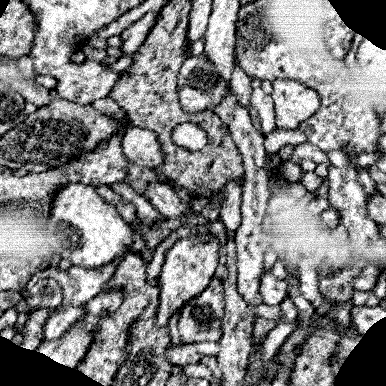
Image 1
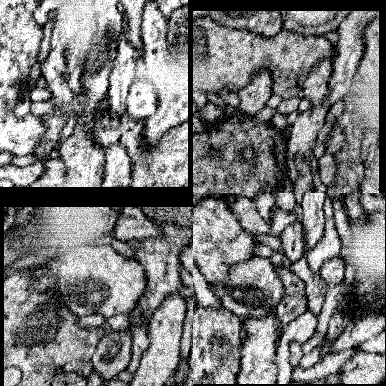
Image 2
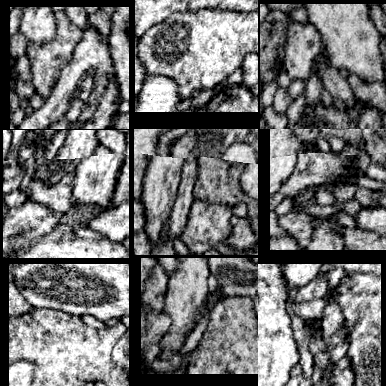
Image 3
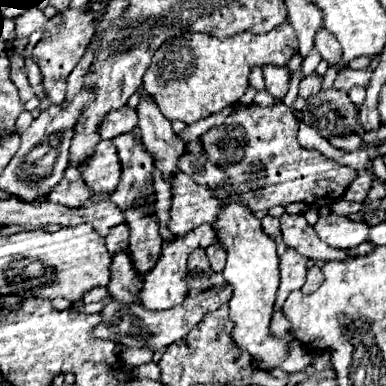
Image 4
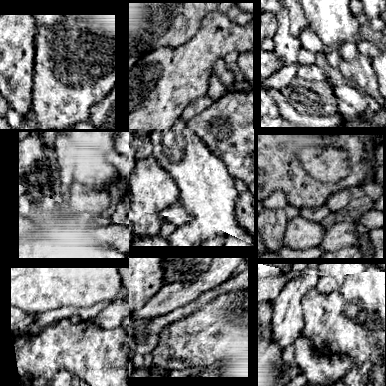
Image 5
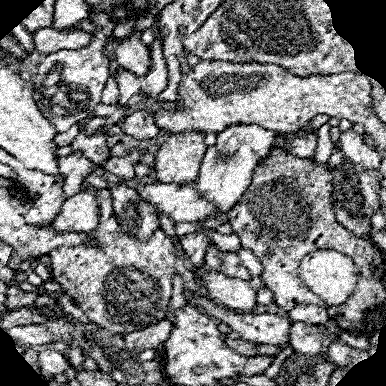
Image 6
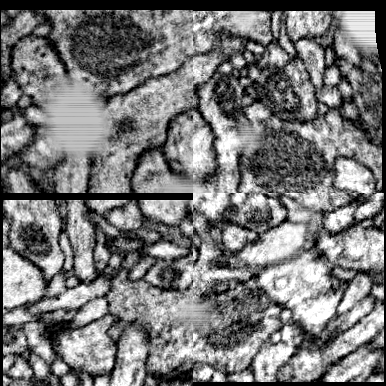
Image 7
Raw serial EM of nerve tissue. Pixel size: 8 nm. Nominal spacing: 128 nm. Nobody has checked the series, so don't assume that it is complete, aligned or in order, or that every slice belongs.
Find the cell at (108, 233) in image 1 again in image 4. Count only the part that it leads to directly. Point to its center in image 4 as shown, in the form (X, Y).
(44, 265)

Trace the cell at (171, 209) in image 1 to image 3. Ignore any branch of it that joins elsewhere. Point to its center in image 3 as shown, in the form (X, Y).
(119, 225)

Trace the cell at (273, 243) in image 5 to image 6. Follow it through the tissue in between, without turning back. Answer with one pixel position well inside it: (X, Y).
(228, 265)

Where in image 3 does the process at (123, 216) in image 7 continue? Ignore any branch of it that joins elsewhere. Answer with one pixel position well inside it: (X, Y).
(56, 196)

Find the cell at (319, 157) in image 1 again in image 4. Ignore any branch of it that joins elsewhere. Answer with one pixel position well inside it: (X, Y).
(309, 85)

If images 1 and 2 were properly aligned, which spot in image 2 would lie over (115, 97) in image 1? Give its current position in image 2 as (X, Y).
(76, 137)

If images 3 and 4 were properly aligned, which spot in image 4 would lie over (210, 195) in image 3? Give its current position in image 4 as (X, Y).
(203, 190)

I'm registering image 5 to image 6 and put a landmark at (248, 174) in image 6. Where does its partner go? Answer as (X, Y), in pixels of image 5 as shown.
(199, 130)

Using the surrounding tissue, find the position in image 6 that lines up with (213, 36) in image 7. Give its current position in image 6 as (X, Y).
(344, 80)

